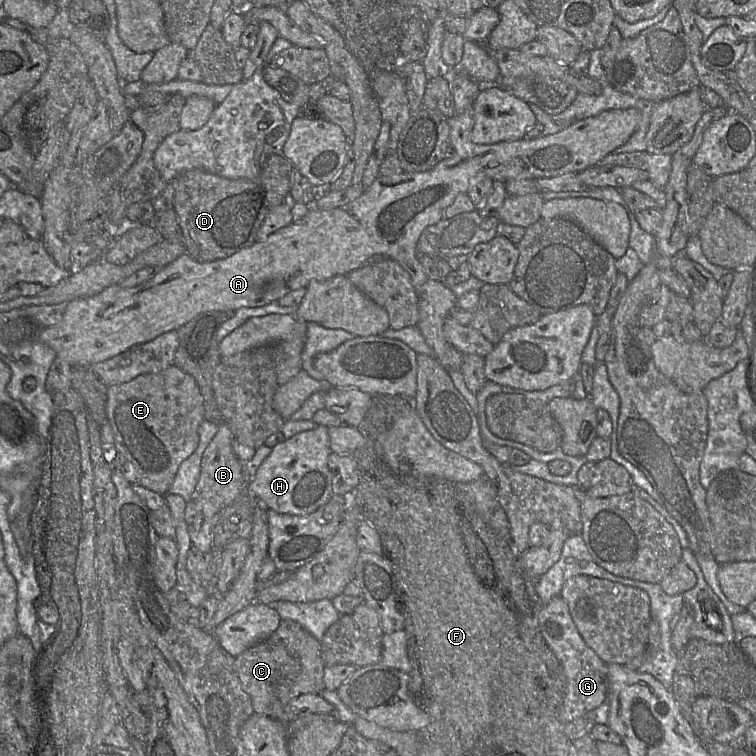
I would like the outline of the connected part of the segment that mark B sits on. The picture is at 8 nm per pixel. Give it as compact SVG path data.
M223 422L219 425L217 434L202 456L200 479L186 504L185 521L192 547L202 553L207 553L214 548L212 531L219 512L232 504L244 490L247 490L248 477L247 473L245 474L245 465L233 451L234 439L234 433L228 424Z

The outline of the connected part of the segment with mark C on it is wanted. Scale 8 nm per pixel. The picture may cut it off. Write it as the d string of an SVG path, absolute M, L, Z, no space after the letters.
M282 620L276 631L238 655L235 668L243 690L252 699L254 713L281 721L284 707L294 698L306 693L321 693L326 667L321 657L320 641L297 622Z

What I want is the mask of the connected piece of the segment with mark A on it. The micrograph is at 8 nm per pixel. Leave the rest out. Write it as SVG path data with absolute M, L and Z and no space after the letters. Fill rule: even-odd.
M473 107L459 115L454 115L449 120L453 155L440 161L432 169L422 172L403 172L392 176L379 175L354 201L329 210L312 207L299 221L292 222L270 234L266 240L256 241L229 257L199 262L186 252L173 262L159 268L151 279L140 285L123 288L115 284L108 286L97 295L76 298L66 303L65 312L59 323L40 328L38 339L71 365L94 365L125 352L132 346L149 342L165 332L177 330L202 313L262 307L278 301L292 291L306 288L311 280L325 281L338 275L348 275L380 257L397 261L409 273L418 293L420 287L429 279L417 252L420 235L428 226L444 219L447 207L459 194L467 193L472 182L485 177L504 183L508 179L551 178L570 172L579 173L599 165L605 156L624 145L637 130L641 121L641 112L636 108L606 110L596 116L576 121L554 134L494 144L475 144L471 141L474 125Z

